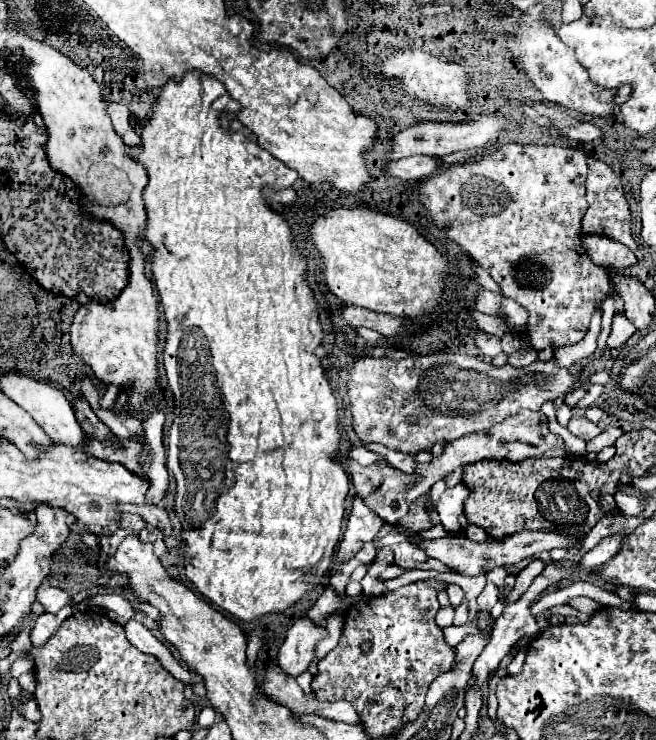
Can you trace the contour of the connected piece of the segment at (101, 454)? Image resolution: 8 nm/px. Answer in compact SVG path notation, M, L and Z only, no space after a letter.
M153 410L149 414L149 418L143 420L143 428L145 428L145 442L133 442L133 440L121 440L121 448L119 450L113 450L105 444L101 444L99 440L95 440L93 436L89 436L87 440L87 446L85 446L85 452L89 456L97 456L101 460L109 460L109 462L119 462L123 464L125 468L129 468L131 472L151 480L151 488L147 492L147 498L153 502L153 504L159 504L167 492L167 486L169 486L169 472L167 472L167 460L165 460L165 446L163 446L163 422L165 422L165 414L161 410Z

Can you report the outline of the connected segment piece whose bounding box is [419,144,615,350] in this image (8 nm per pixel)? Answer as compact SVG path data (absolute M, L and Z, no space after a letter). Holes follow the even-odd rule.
M503 144L493 154L449 166L447 170L441 170L435 176L423 180L419 186L419 200L433 216L437 228L445 230L447 238L463 246L479 266L487 268L491 278L503 288L505 296L527 308L529 322L523 334L531 338L537 350L553 344L563 346L579 342L587 334L591 316L603 310L603 300L615 296L609 272L605 268L597 268L591 262L581 242L581 218L587 209L586 178L587 154L581 148ZM491 184L495 184L495 188L499 188L499 196L503 196L503 204L499 204L495 212L491 212Z

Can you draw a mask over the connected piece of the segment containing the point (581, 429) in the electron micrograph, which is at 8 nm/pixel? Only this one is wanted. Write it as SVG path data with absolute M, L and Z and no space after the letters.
M573 416L567 428L569 428L575 436L579 436L579 438L583 438L583 440L591 440L591 438L595 438L595 436L601 434L601 428L599 428L595 422L591 422L591 420L583 418L583 416Z

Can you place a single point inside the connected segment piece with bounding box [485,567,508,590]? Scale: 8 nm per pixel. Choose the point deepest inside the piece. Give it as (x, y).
(497, 575)

